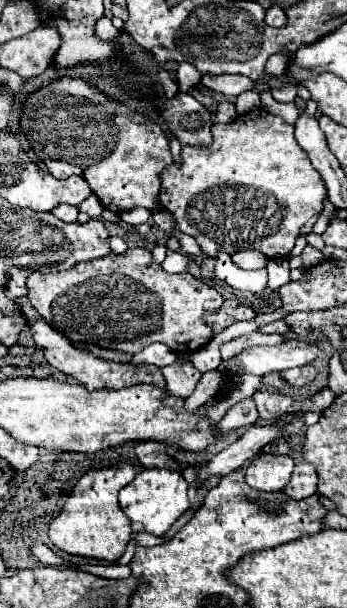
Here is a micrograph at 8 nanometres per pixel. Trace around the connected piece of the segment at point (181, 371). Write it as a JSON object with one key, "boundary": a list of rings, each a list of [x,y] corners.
{"boundary":[[[176,359],[172,365],[161,368],[166,382],[166,389],[180,397],[190,397],[196,389],[202,373],[188,361],[188,359]]]}

